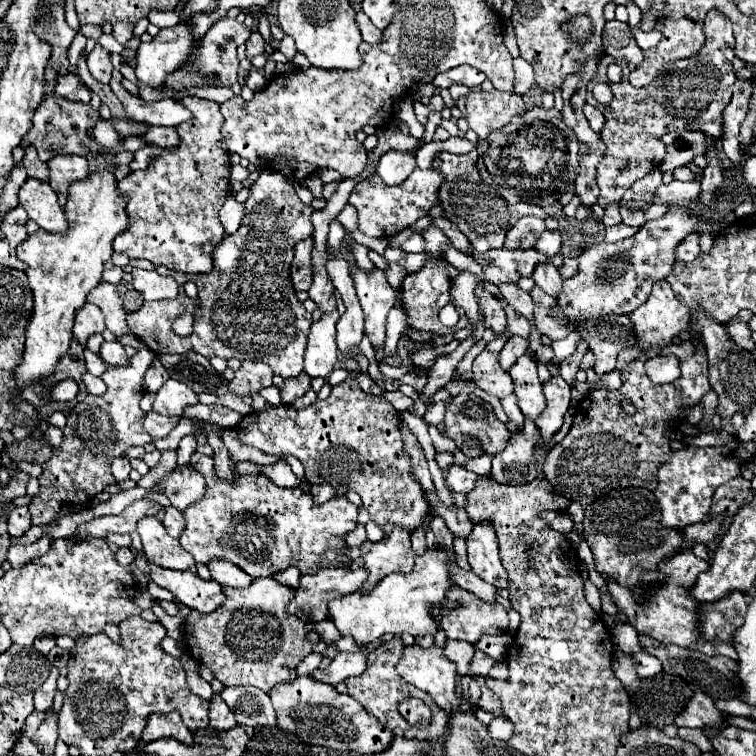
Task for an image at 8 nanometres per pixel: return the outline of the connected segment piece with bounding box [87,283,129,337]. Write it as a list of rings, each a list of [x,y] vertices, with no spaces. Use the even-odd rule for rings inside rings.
[[[99,283],[87,295],[87,303],[93,303],[103,311],[107,329],[111,329],[117,337],[121,337],[123,333],[129,333],[129,329],[125,325],[125,311],[123,311],[123,295],[125,293],[127,293],[127,287],[121,283],[117,283],[117,285]]]

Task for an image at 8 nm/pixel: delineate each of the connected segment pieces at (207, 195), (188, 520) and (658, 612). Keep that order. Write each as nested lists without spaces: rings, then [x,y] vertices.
[[[183,97],[181,103],[193,113],[193,119],[181,123],[177,127],[181,143],[177,149],[167,149],[149,163],[143,171],[131,171],[125,179],[119,181],[119,191],[129,197],[127,201],[127,213],[129,223],[127,229],[121,231],[113,241],[113,251],[125,253],[129,259],[147,259],[155,267],[163,265],[173,271],[181,273],[209,273],[213,269],[211,253],[223,239],[221,223],[217,223],[217,213],[223,207],[225,199],[231,195],[229,187],[229,153],[225,151],[223,139],[221,139],[221,125],[223,115],[219,111],[219,103],[199,99],[199,97]]]
[[[193,453],[191,465],[205,477],[207,489],[205,497],[193,507],[185,509],[185,531],[179,537],[179,543],[189,551],[197,563],[209,563],[211,559],[225,559],[241,567],[253,579],[273,577],[277,571],[283,571],[291,565],[299,567],[301,573],[313,573],[319,567],[349,567],[353,561],[343,555],[347,551],[345,535],[357,525],[357,505],[347,501],[345,495],[337,495],[327,503],[317,505],[309,493],[301,489],[285,489],[265,475],[241,475],[232,484],[221,482],[213,471],[213,457],[203,453]]]
[[[683,551],[673,555],[671,559],[665,559],[659,565],[659,571],[667,575],[667,581],[663,583],[663,587],[657,587],[649,595],[649,601],[645,605],[639,605],[633,599],[633,591],[621,587],[613,579],[609,579],[609,591],[617,607],[627,615],[627,621],[637,629],[637,633],[649,635],[661,643],[673,643],[679,647],[699,649],[709,655],[727,655],[731,659],[737,659],[737,653],[733,649],[733,633],[737,631],[737,627],[743,625],[747,603],[741,591],[731,591],[729,595],[725,595],[725,601],[713,601],[713,603],[693,601],[689,591],[693,589],[699,573],[707,569],[709,569],[707,561],[695,557],[691,551]]]

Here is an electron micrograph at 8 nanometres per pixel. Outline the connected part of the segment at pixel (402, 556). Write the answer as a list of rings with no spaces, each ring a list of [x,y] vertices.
[[[393,527],[393,531],[373,543],[363,543],[363,563],[369,571],[369,579],[363,583],[363,591],[375,587],[377,579],[387,577],[389,573],[409,573],[413,569],[415,553],[411,549],[411,531]]]

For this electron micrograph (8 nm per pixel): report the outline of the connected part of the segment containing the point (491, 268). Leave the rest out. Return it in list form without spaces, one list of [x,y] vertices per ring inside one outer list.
[[[491,249],[485,253],[473,253],[475,261],[481,263],[485,271],[485,279],[493,285],[507,283],[507,281],[519,281],[521,277],[531,277],[537,263],[545,261],[547,257],[535,249],[529,251],[507,251],[503,249]]]

